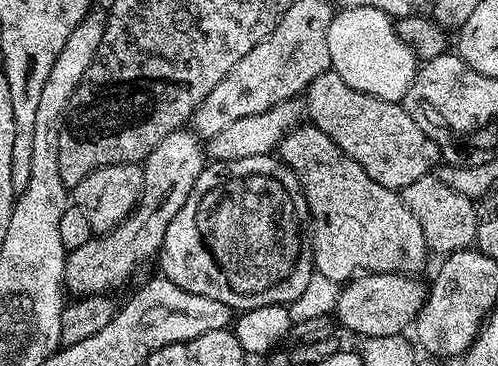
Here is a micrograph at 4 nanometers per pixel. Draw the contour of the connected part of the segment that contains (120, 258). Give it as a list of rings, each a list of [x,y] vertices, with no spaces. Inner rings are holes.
[[[182,129],[162,139],[142,162],[142,195],[134,212],[107,234],[93,235],[89,243],[70,250],[67,254],[63,283],[72,298],[106,294],[111,287],[129,278],[133,269],[151,260],[163,247],[165,231],[173,216],[184,206],[193,184],[206,168],[207,155],[194,132]]]

